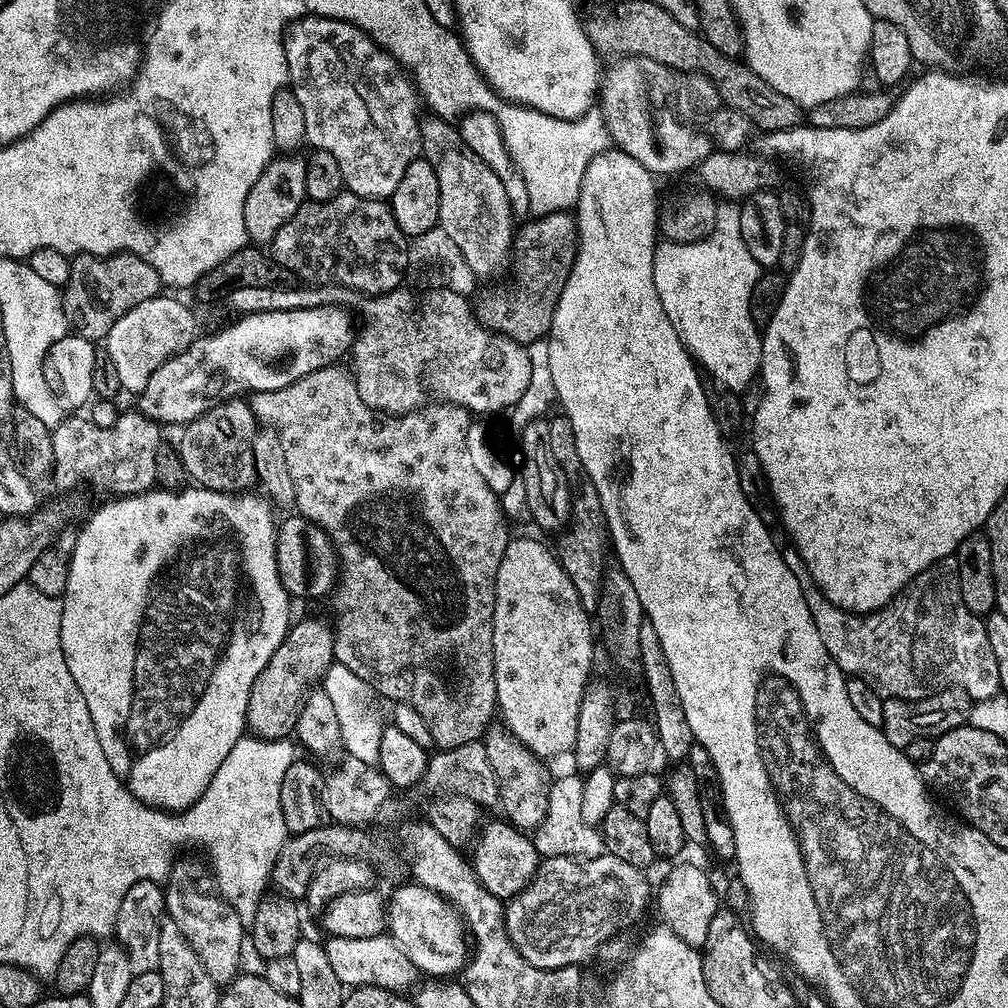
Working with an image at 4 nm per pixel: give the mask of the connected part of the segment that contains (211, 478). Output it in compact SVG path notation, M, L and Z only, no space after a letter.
M238 398L238 406L228 406L228 400L224 400L222 404L215 404L198 419L183 425L180 452L184 455L185 470L196 479L193 481L199 487L209 488L215 492L245 491L244 482L257 476L250 476L250 472L234 472L248 468L248 464L234 464L234 462L238 458L238 450L246 446L246 440L252 440L257 428L257 417L247 399Z

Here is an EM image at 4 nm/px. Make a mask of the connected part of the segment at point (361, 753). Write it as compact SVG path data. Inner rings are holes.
M335 662L328 668L323 678L322 690L334 706L338 726L340 726L340 743L343 751L346 750L348 752L346 754L350 755L351 759L377 765L381 736L386 727L381 697L352 670L347 670L346 666Z

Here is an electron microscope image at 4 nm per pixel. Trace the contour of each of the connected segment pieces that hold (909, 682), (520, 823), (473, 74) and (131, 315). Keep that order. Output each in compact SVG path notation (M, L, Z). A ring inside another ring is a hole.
M785 547L783 554L786 566L802 586L810 618L818 626L830 658L849 677L864 680L881 698L911 702L956 689L967 694L969 701L977 702L1000 692L998 662L994 662L984 620L966 610L966 602L962 602L955 555L918 574L877 612L861 614L842 610L826 599L795 548Z
M491 727L485 733L484 743L488 762L497 782L499 807L504 810L505 819L520 831L536 831L541 823L547 821L553 776L550 776L539 757L511 735L504 733L501 727Z
M464 59L462 62L464 64L458 66L440 66L438 72L428 68L424 74L414 77L423 103L427 107L429 104L433 108L431 111L443 118L449 115L447 112L489 112L498 122L510 158L526 182L531 211L543 214L571 209L580 198L586 168L599 152L609 147L610 129L604 120L604 113L599 107L593 106L577 120L563 120L542 114L536 108L527 108L524 104L499 96L481 76L473 60L466 62Z
M161 294L124 314L108 331L104 346L118 372L121 389L125 393L139 394L154 370L187 349L193 339L191 310L178 299Z

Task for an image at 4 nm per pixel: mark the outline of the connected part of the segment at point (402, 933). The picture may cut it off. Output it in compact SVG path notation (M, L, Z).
M413 882L394 889L392 897L386 900L386 932L421 973L429 972L428 976L432 978L448 978L453 975L451 972L460 972L465 967L466 928L454 917L451 907L441 896L428 896L429 892Z

